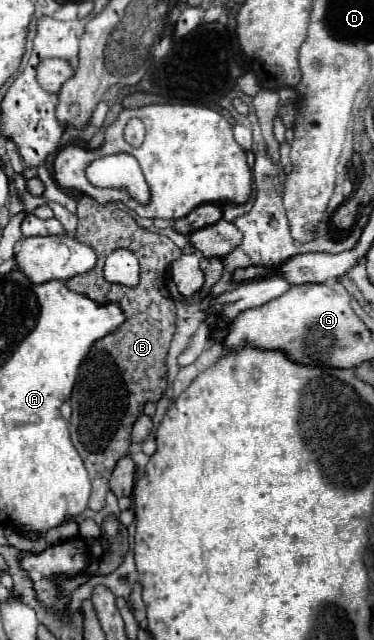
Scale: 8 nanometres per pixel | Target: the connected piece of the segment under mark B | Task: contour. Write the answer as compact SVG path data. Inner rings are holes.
M81 195L77 201L77 235L75 239L93 247L97 253L95 269L75 275L65 281L67 289L81 293L99 305L117 303L125 313L125 325L121 329L95 341L79 367L79 379L71 393L73 415L69 421L71 441L85 461L89 479L93 485L89 509L99 511L105 505L109 491L109 477L121 457L127 455L131 445L131 427L143 413L147 401L157 403L167 391L167 351L175 331L175 303L165 287L167 267L181 257L171 239L159 233L141 229L123 209L113 205L99 205L95 199ZM111 247L123 247L135 253L141 265L141 281L135 289L123 285L111 285L103 277L103 261L111 253Z

